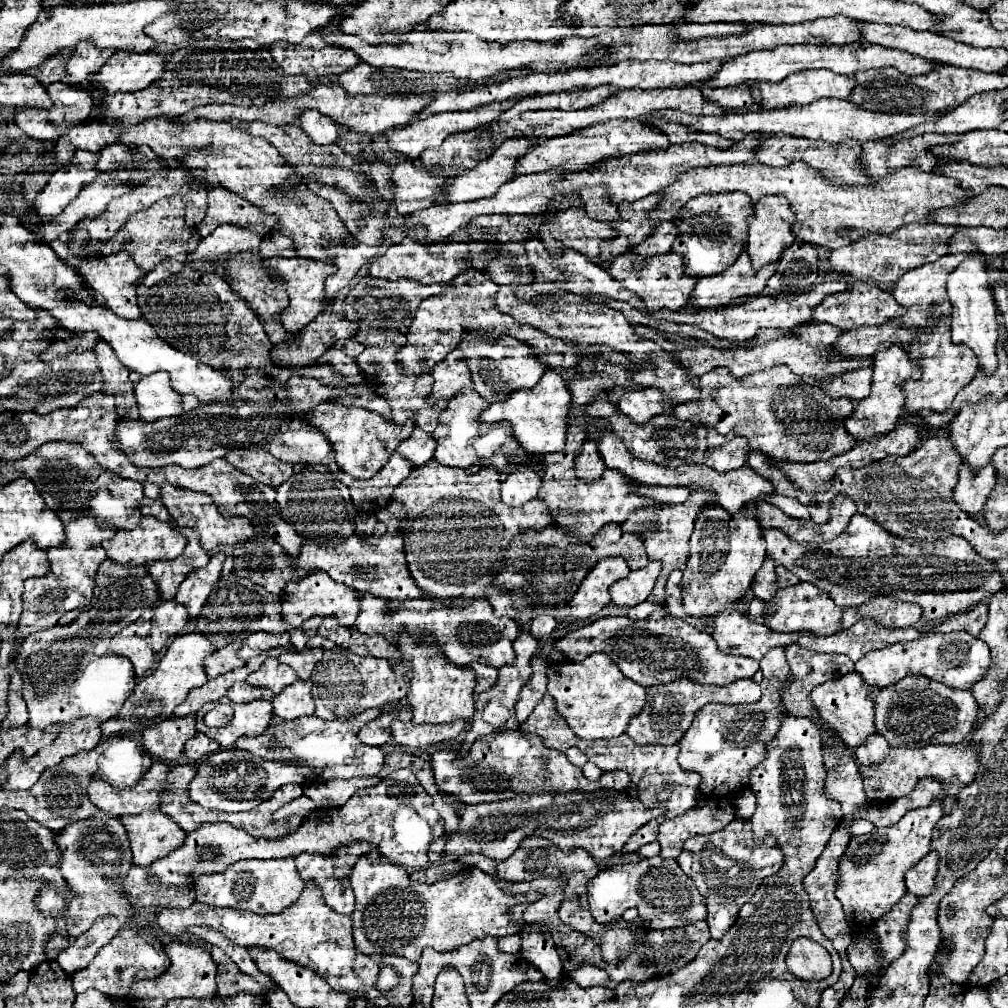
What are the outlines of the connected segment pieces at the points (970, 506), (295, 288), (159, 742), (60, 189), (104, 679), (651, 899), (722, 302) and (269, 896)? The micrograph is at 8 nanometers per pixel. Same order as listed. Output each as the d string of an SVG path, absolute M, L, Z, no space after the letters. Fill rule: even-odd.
M991 465L979 469L977 473L961 471L957 489L953 489L953 499L967 515L977 515L983 509L991 489L993 489L993 467Z
M293 257L293 259L265 259L263 261L267 267L275 269L275 273L281 273L281 279L287 287L289 293L289 306L281 313L283 325L291 333L299 333L305 329L319 313L325 311L325 303L331 303L331 297L325 293L325 279L337 271L335 265L315 261L315 259L303 259L303 257Z
M191 713L185 717L173 717L161 721L155 727L143 731L143 745L147 751L159 759L177 759L183 753L183 745L197 733L196 715Z
M77 149L73 161L65 169L55 171L51 175L51 183L47 183L47 187L37 195L35 211L41 217L59 215L79 195L83 185L95 179L99 173L95 167L97 161L99 153Z
M147 575L143 579L119 579L117 583L105 587L101 591L101 599L111 599L111 605L105 603L101 609L91 607L87 611L81 611L77 615L77 619L69 625L55 625L47 631L37 631L31 633L23 639L21 649L15 657L15 665L17 671L23 673L23 699L27 701L27 709L29 709L29 723L27 727L33 729L45 729L49 725L61 723L67 729L49 745L45 745L39 753L35 753L31 759L25 759L19 753L13 753L13 757L9 757L5 761L5 781L3 781L3 789L29 789L31 785L37 783L39 775L47 769L57 765L61 759L75 755L83 749L95 749L97 743L101 741L103 733L101 733L101 723L113 719L115 715L119 715L125 699L133 693L135 689L135 671L133 665L127 657L119 657L113 655L109 649L109 639L115 637L125 625L129 625L131 621L137 621L143 613L143 609L153 607L157 603L159 593L157 593L157 585L153 585L153 579Z
M651 857L603 869L587 883L587 897L589 911L593 919L601 925L617 923L631 907L639 909L639 915L651 929L683 927L687 923L697 923L707 917L707 907L701 893L697 891L693 881L685 877L675 859Z
M745 251L739 253L737 261L729 265L729 273L701 277L693 291L691 303L697 303L699 309L715 309L725 307L739 297L759 295L765 287L765 281L777 271L777 263L765 265L761 269L753 269L749 255Z
M285 857L285 859L269 859L269 861L259 861L259 859L245 859L229 865L221 873L211 873L211 875L201 875L195 879L195 893L197 901L213 907L233 907L241 911L251 911L257 915L273 915L281 913L289 905L293 905L305 883L301 881L295 859Z

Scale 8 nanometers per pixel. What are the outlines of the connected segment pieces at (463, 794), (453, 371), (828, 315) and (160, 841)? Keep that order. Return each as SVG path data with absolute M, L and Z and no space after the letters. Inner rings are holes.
M499 731L477 739L467 757L459 757L455 749L441 749L433 753L433 773L437 787L455 797L459 803L477 805L489 801L511 799L521 793L567 793L567 791L629 791L629 775L625 771L603 773L599 781L591 783L583 777L581 769L571 765L567 757L555 749L547 749L541 737L523 733L523 731Z
M457 348L451 351L444 360L438 362L432 373L434 377L432 393L435 398L432 398L432 394L425 398L431 405L435 403L435 399L449 400L462 389L474 388L464 355Z
M867 283L861 285L861 293L859 291L845 291L845 293L835 293L835 295L827 295L823 299L823 303L819 307L813 309L813 317L819 323L831 323L837 325L841 329L855 329L861 325L883 325L895 317L903 317L905 309L895 301L895 297L891 293L881 291L879 287Z
M163 811L123 817L121 823L127 827L133 863L139 867L149 867L185 841L185 831Z

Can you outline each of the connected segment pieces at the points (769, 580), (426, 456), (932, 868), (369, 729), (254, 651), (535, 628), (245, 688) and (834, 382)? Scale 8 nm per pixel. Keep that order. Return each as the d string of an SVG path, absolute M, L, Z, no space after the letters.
M767 557L753 579L753 593L757 599L771 601L773 593L777 591L777 577L775 577L775 563Z
M413 429L413 435L403 441L399 447L397 447L397 453L401 453L403 457L407 457L415 467L419 465L425 465L427 461L433 459L433 453L435 453L435 439L431 433L425 433L423 429Z
M929 853L925 859L921 859L913 869L905 873L905 885L907 891L925 897L935 889L935 875L937 875L937 853Z
M383 715L383 717L377 717L377 719L369 721L359 731L359 741L365 743L365 745L375 745L375 747L385 745L391 739L391 729L389 729L391 721L393 721L391 715Z
M251 633L243 647L239 649L239 657L243 661L259 655L261 651L267 651L267 649L273 649L273 647L281 647L289 643L289 633L279 633L279 635L271 635L271 633Z
M545 615L545 617L535 617L529 621L529 631L533 633L533 637L541 639L541 637L547 637L551 635L551 631L555 629L555 619Z
M235 683L235 685L227 691L227 697L229 697L233 703L249 703L249 701L257 701L257 699L271 701L271 699L273 699L273 693L269 693L269 689L251 687L249 683Z
M859 369L859 371L851 371L845 373L843 377L829 377L823 383L819 383L819 387L831 397L831 399L865 399L869 395L869 387L871 387L871 369Z

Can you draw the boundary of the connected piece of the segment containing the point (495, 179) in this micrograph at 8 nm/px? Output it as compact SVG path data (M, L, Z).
M513 137L513 139L507 139L491 157L483 159L477 163L475 169L469 169L469 171L463 171L461 175L455 175L453 177L453 183L445 189L439 191L439 197L437 197L437 203L439 205L445 205L445 203L461 203L461 201L475 201L475 199L481 199L481 197L489 197L489 195L495 195L497 189L501 185L505 185L507 181L511 181L515 177L513 169L515 169L515 163L517 163L517 157L523 157L529 149L533 149L533 141L529 137Z

